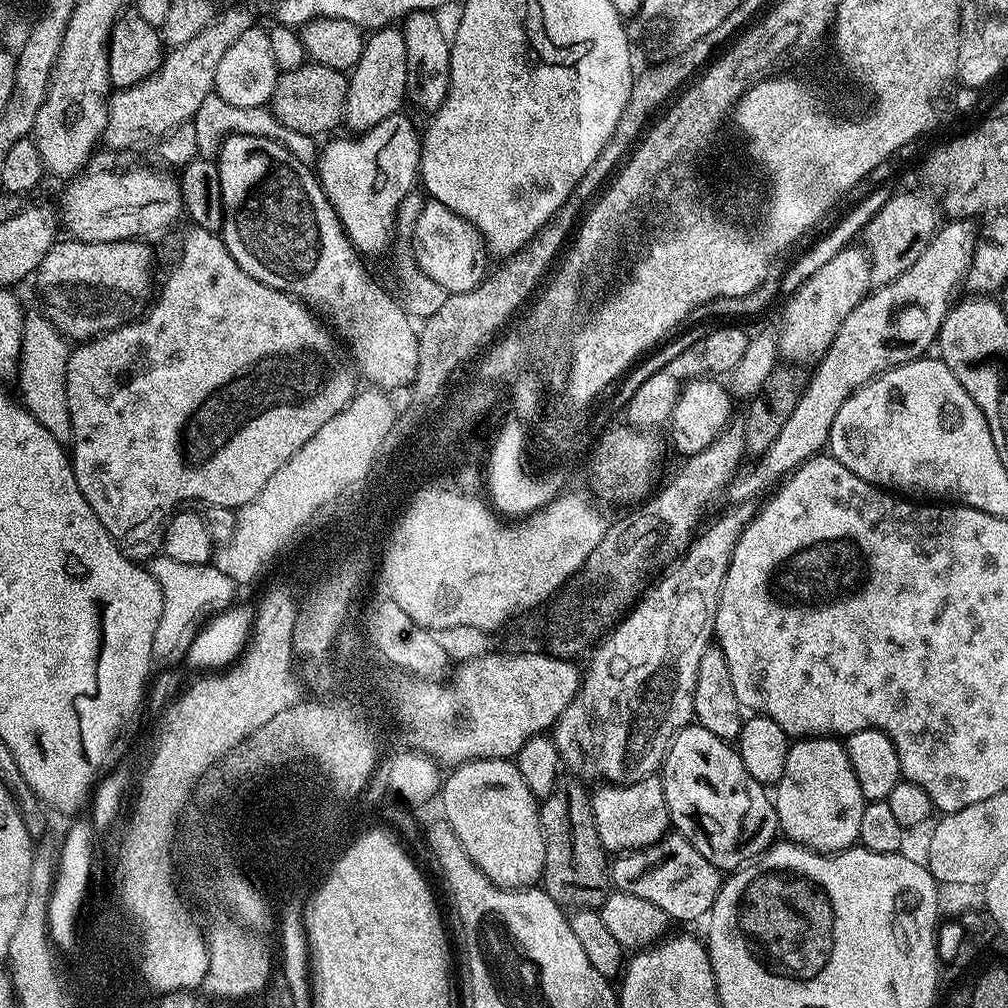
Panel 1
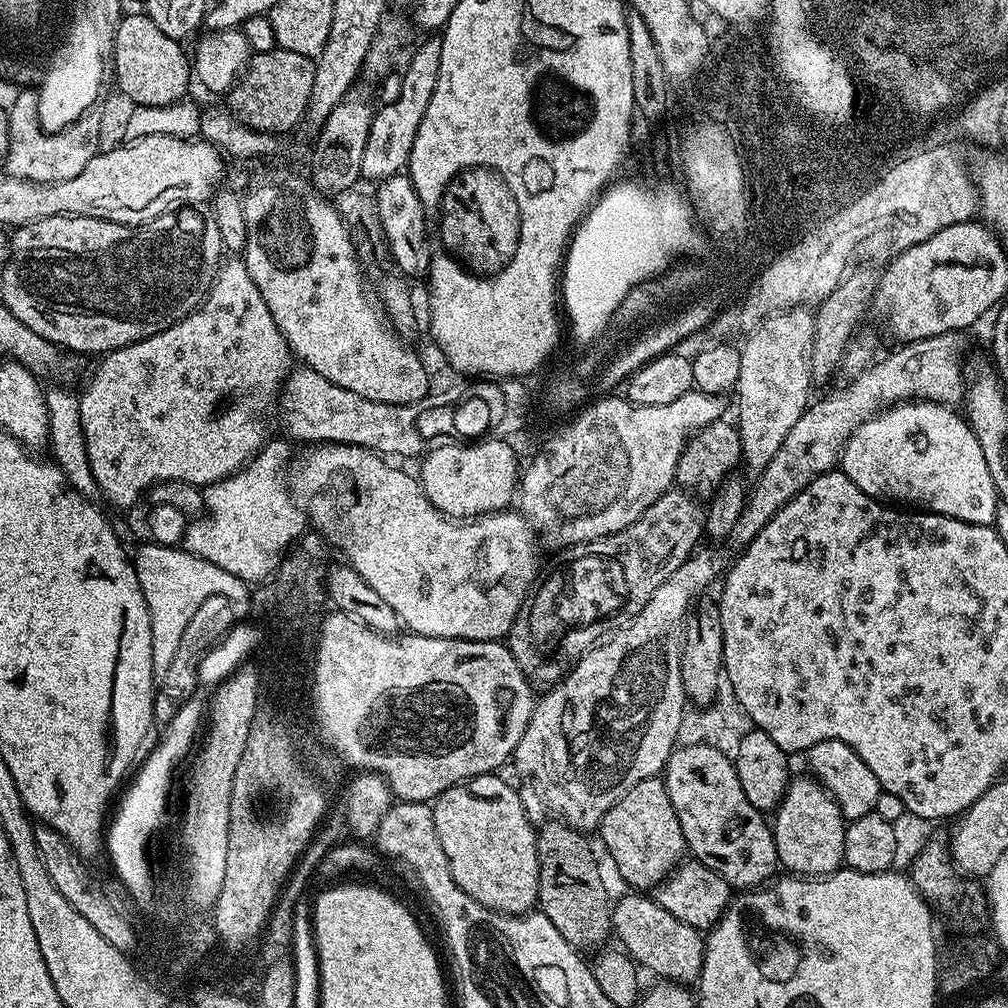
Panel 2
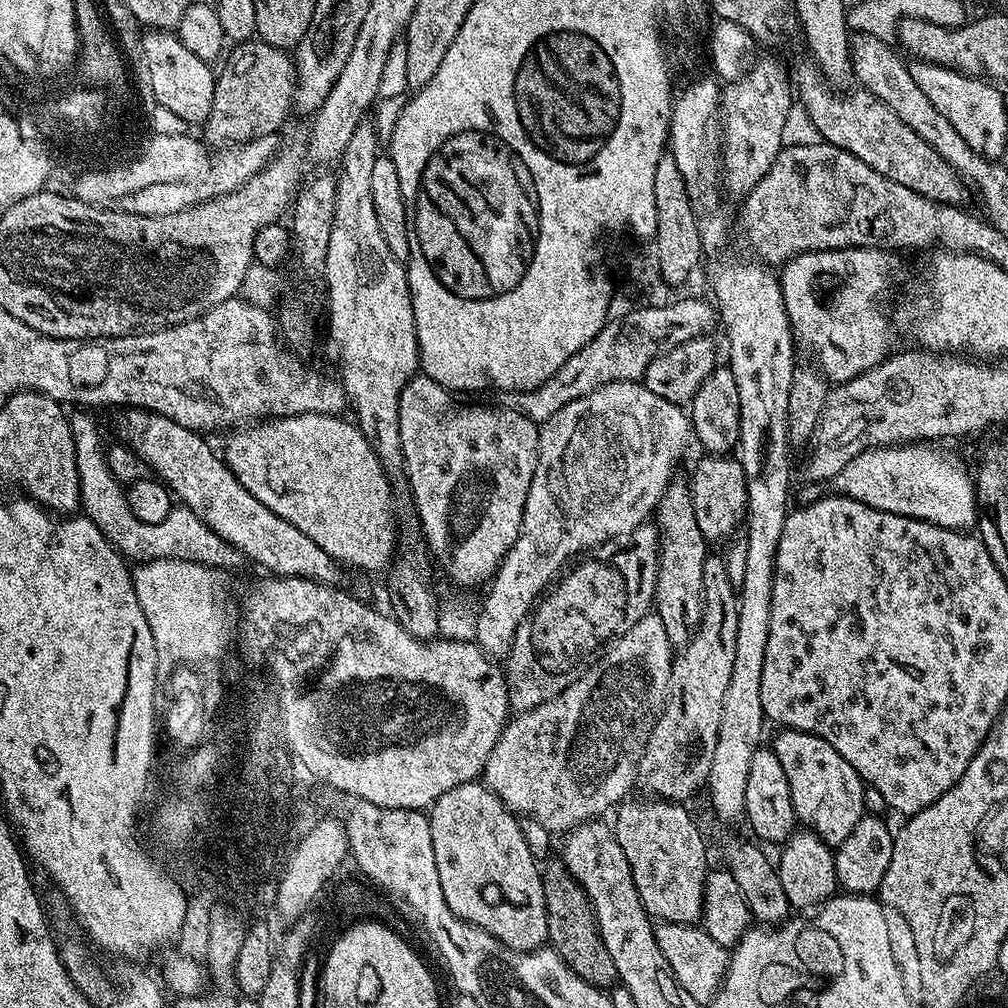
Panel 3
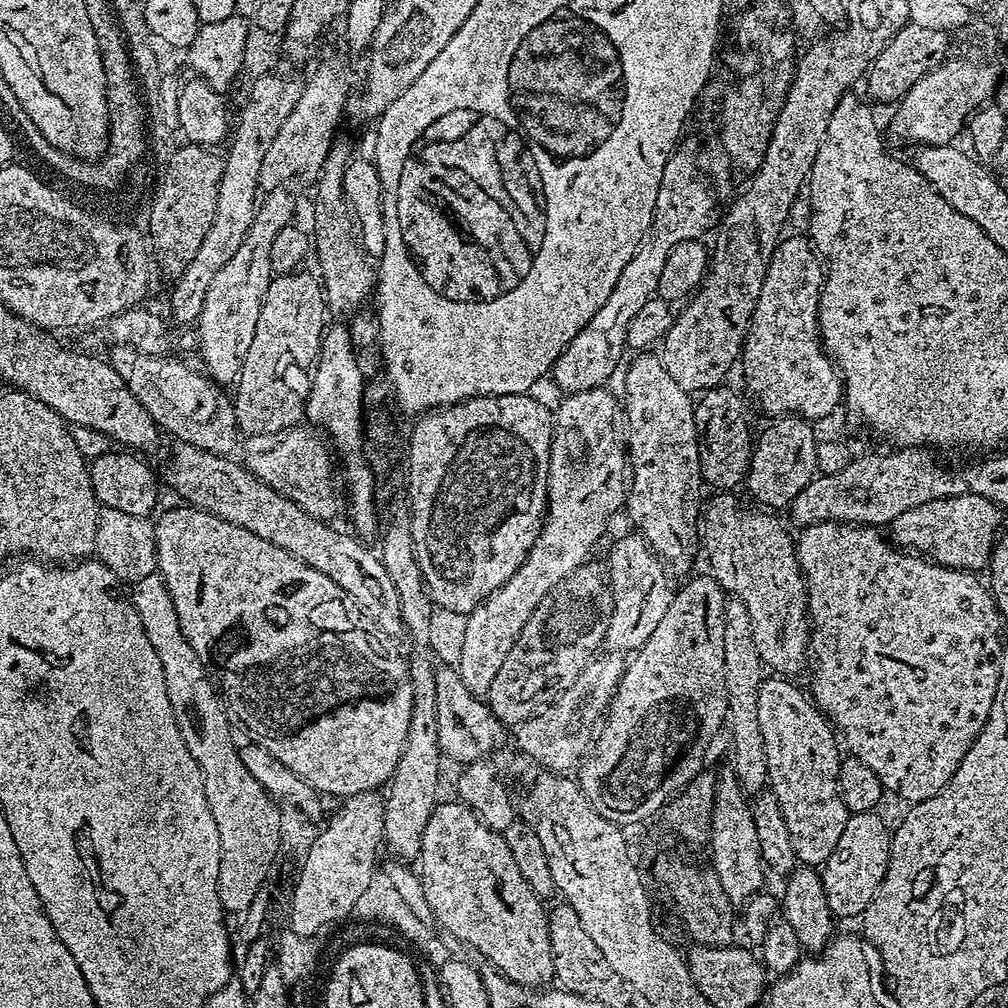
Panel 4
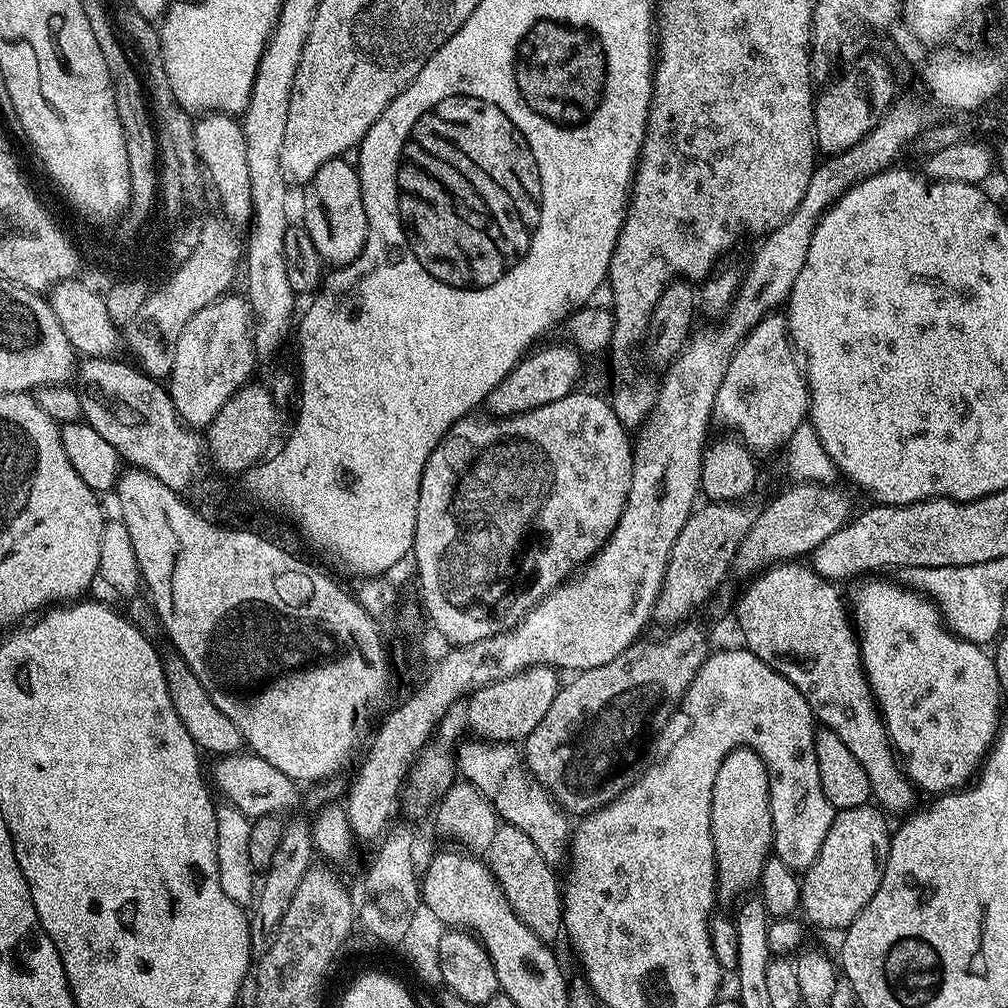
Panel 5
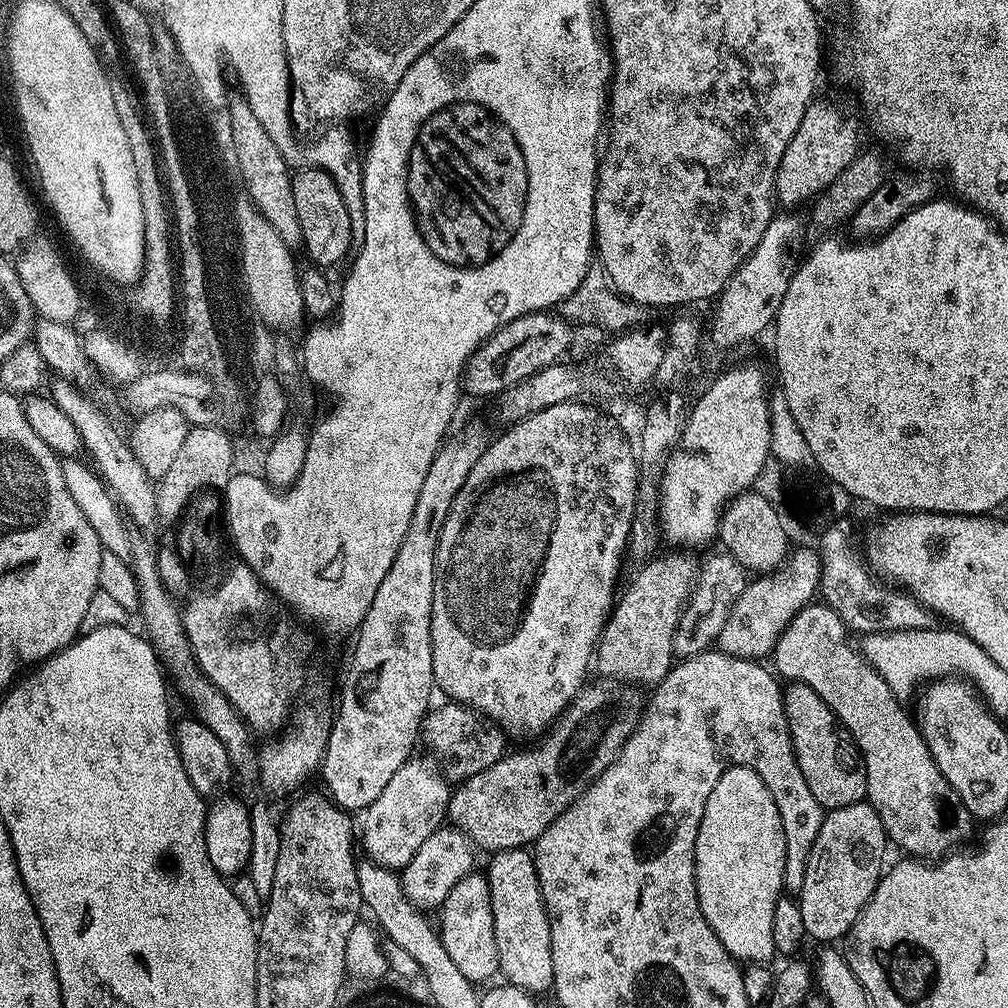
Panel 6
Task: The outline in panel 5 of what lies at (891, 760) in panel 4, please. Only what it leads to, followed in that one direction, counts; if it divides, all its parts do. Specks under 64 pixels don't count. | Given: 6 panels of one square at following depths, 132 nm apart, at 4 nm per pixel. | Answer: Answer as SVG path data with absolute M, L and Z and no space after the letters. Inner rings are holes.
M868 580L865 584L858 585L856 593L852 596L853 602L856 603L854 631L860 645L860 663L864 665L864 677L868 680L868 689L876 700L876 707L880 709L884 729L888 731L888 740L902 765L904 775L912 781L917 789L923 790L925 788L928 792L936 792L932 794L947 794L965 787L979 773L985 756L988 755L992 745L996 742L998 729L1001 727L999 724L1000 699L1002 699L996 662L989 653L988 656L984 653L987 651L981 645L961 639L960 636L951 631L941 609L929 597L905 586L903 583L892 580L891 582L888 580Z

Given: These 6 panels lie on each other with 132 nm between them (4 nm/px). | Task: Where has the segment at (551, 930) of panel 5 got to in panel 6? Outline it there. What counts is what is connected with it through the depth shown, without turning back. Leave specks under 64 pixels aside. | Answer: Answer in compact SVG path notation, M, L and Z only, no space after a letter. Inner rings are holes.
M527 847L501 848L486 867L494 910L494 942L498 942L499 971L509 984L541 994L554 982L550 918L538 882L536 857Z

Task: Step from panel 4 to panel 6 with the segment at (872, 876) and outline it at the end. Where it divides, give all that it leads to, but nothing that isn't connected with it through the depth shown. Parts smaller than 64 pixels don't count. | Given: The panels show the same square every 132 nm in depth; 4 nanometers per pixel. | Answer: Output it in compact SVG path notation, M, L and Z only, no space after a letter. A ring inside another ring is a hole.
M859 802L831 809L825 815L822 826L818 830L818 838L810 846L810 858L806 862L806 878L802 882L802 890L798 893L798 903L802 910L804 931L809 937L820 942L836 942L836 939L847 937L848 931L859 918L860 911L868 905L869 898L874 894L880 877L885 871L884 847L889 847L890 841L884 835L884 827L878 814L871 804Z

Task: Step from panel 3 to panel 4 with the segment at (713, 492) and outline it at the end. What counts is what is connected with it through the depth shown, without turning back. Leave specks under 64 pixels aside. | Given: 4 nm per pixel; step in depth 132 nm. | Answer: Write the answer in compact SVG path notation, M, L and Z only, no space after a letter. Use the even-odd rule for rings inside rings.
M716 494L716 497L713 498L712 501L707 501L706 507L703 509L702 512L702 552L704 555L704 552L706 555L708 555L708 568L707 571L710 573L712 579L717 580L720 584L721 588L724 589L725 593L731 594L735 599L740 600L742 602L742 606L746 606L746 614L750 616L750 630L752 631L752 637L754 638L754 646L758 650L758 654L760 655L760 663L763 665L765 669L773 668L773 673L779 674L781 677L784 678L792 678L795 677L795 672L800 672L804 668L804 655L809 655L810 652L810 621L808 619L808 590L804 586L804 576L800 573L800 564L796 560L796 545L794 543L793 537L788 537L788 532L786 529L783 528L782 525L779 524L778 521L775 520L775 515L769 514L767 511L764 510L756 510L760 512L751 512L748 508L740 508L740 504L738 501L735 500L734 497L732 497L732 494Z

